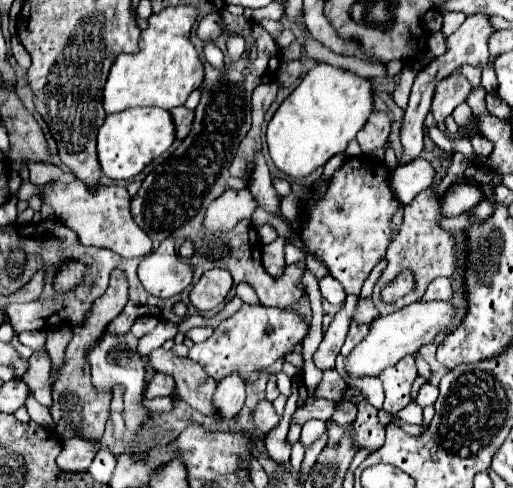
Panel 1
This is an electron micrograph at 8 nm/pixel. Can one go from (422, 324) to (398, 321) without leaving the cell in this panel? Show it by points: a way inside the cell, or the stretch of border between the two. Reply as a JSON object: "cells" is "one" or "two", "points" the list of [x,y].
{"cells":"one","points":[[415,331]]}

